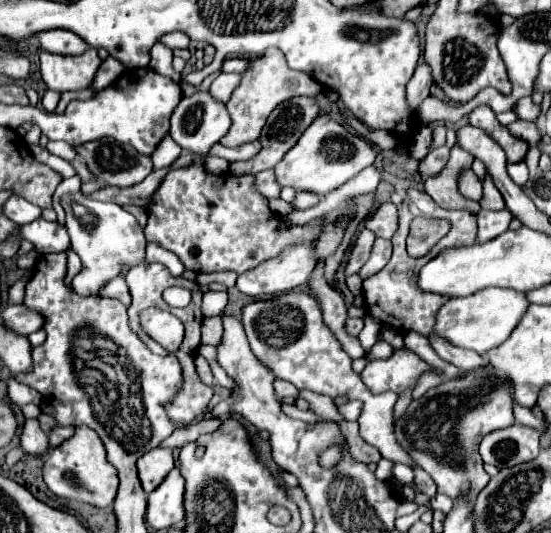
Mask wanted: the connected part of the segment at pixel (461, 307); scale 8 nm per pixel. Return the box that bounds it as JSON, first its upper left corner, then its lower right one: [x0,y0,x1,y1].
[436,287,530,355]

